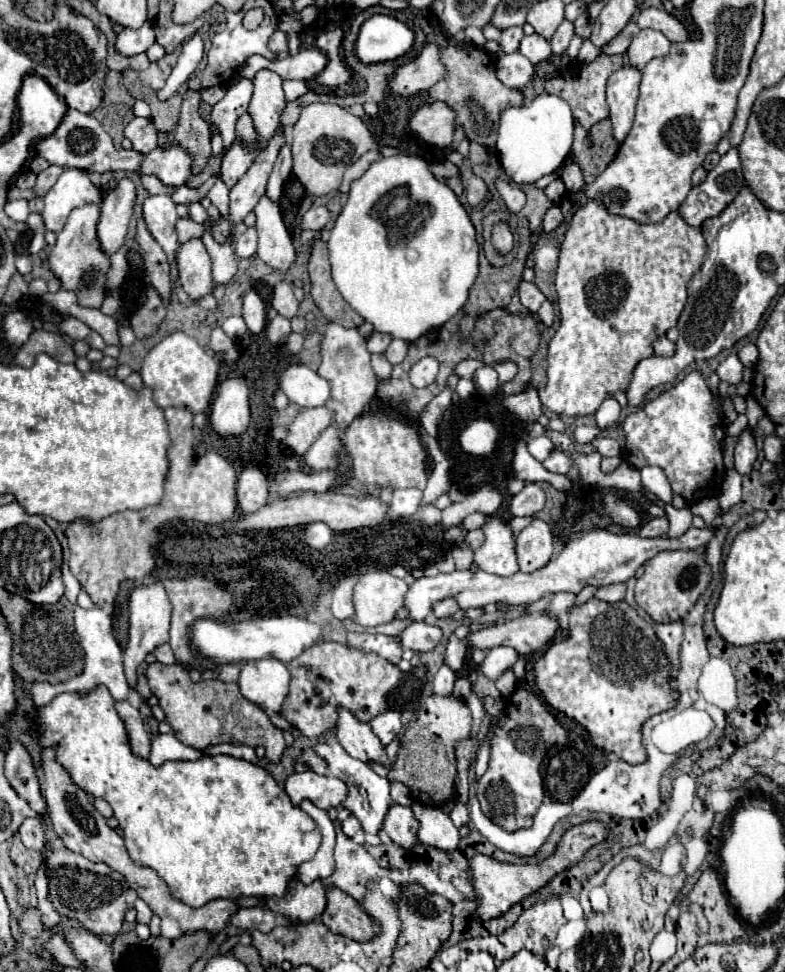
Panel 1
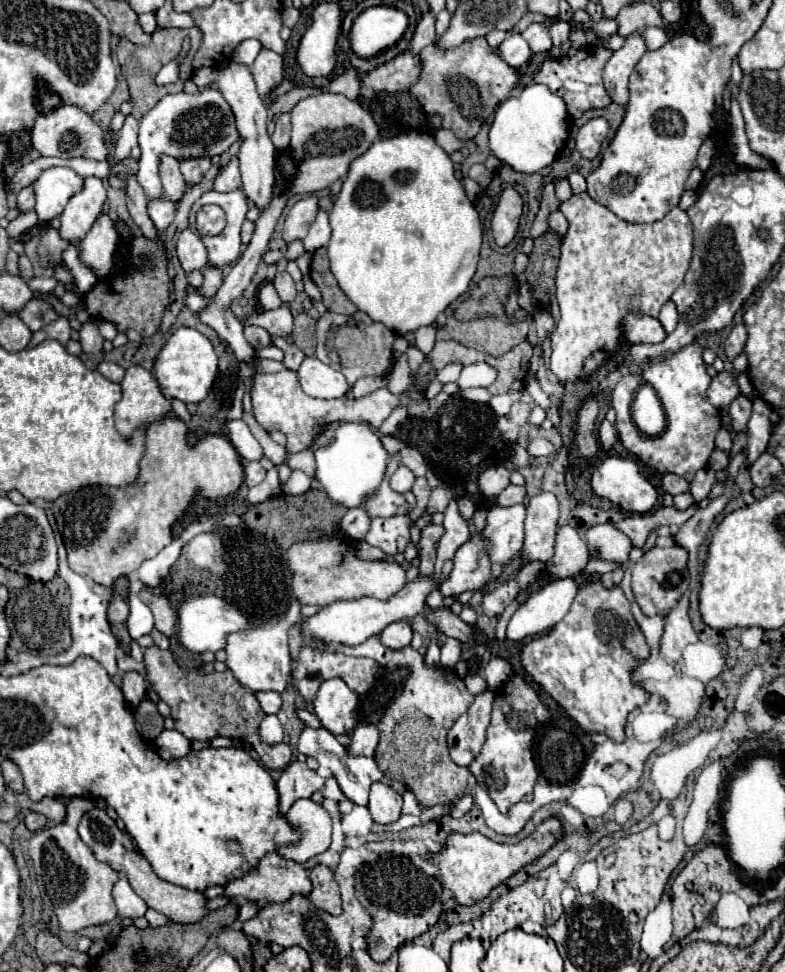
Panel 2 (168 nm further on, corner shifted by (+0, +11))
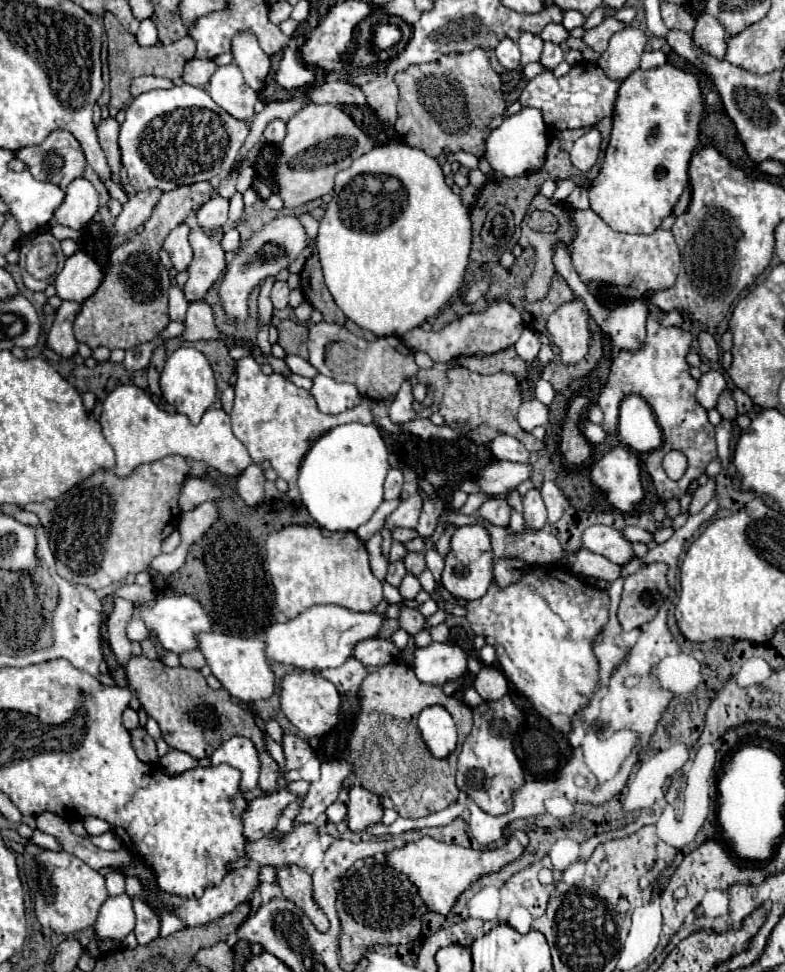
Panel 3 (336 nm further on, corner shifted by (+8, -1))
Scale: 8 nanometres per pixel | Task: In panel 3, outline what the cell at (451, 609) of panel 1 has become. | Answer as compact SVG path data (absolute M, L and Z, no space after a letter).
M463 525L451 537L451 551L445 555L445 569L443 569L443 585L445 589L457 599L479 599L487 593L493 581L493 551L491 551L491 537L485 525Z

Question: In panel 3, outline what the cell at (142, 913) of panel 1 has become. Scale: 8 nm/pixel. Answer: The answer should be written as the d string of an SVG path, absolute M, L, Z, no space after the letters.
M127 893L117 895L117 897L109 897L101 909L99 909L99 917L93 925L95 935L99 941L115 941L121 943L135 927L135 913L131 907L131 897Z

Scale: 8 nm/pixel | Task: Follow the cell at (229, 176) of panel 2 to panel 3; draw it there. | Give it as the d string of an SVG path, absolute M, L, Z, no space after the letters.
M215 195L197 211L197 225L201 229L221 229L227 223L227 211L229 211L229 201Z

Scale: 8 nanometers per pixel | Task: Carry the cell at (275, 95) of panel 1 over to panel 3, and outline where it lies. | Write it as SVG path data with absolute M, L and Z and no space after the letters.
M239 31L231 41L233 63L241 69L245 83L259 91L269 73L269 57L259 47L257 37L251 31Z

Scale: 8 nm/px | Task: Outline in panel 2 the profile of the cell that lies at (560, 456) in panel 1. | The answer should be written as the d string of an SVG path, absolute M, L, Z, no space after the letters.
M529 439L527 451L529 451L533 457L553 457L553 455L555 455L555 447L553 447L553 443L547 441L547 439Z

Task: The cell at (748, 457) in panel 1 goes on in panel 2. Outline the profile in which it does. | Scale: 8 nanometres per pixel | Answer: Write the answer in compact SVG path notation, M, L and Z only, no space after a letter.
M739 395L729 407L729 417L731 417L733 431L735 433L745 433L749 417L751 417L751 401L745 395Z

